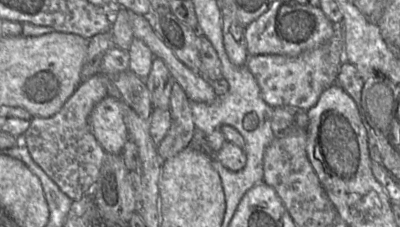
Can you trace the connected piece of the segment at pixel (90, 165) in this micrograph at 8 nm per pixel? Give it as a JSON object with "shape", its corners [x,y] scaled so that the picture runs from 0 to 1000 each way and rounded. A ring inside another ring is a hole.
{"shape":[[[250,313],[203,361],[143,498],[125,515],[83,515],[63,577],[63,639],[85,709],[183,881],[228,846],[268,678],[228,581],[220,537],[230,480],[265,423],[265,335]]]}

